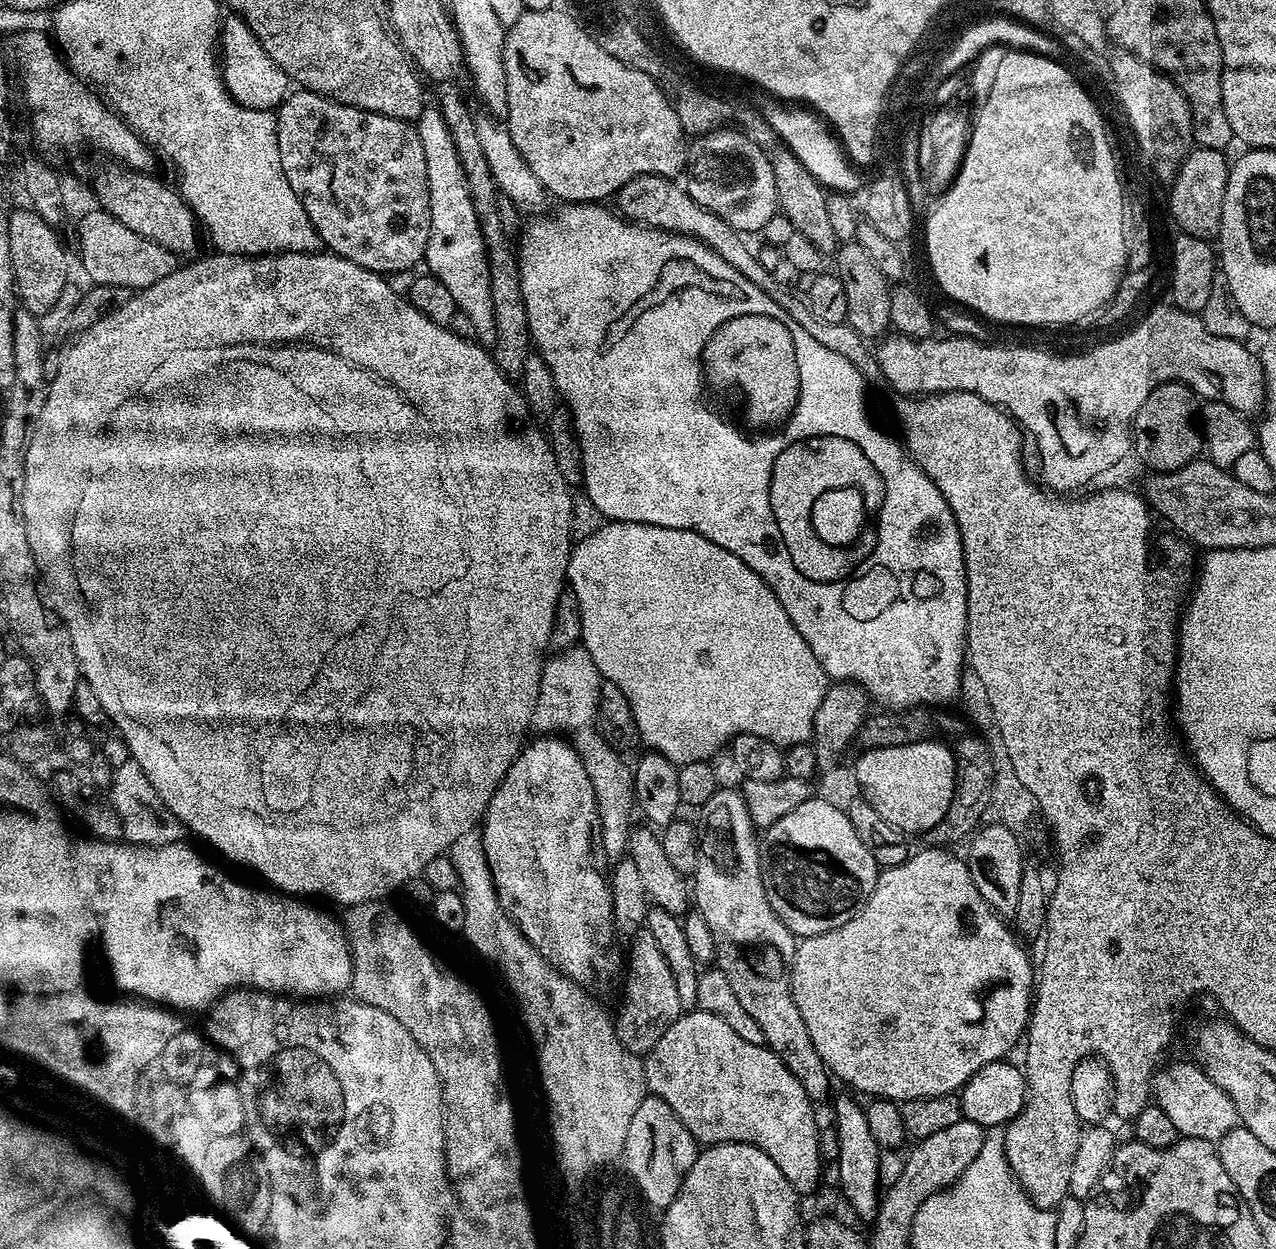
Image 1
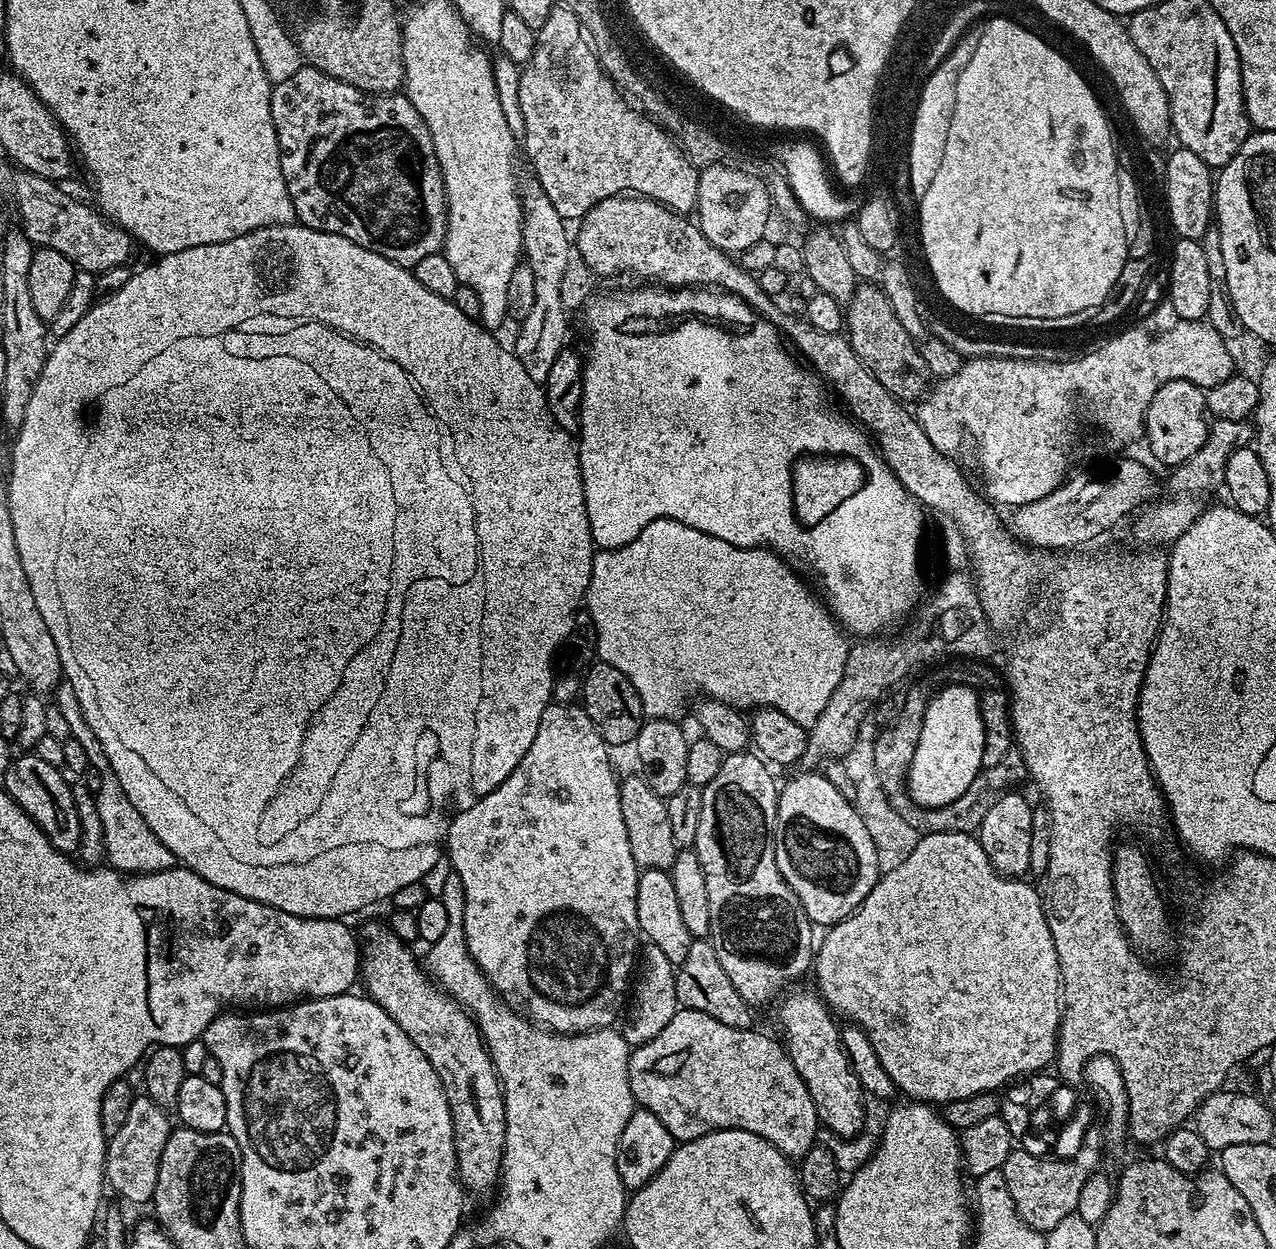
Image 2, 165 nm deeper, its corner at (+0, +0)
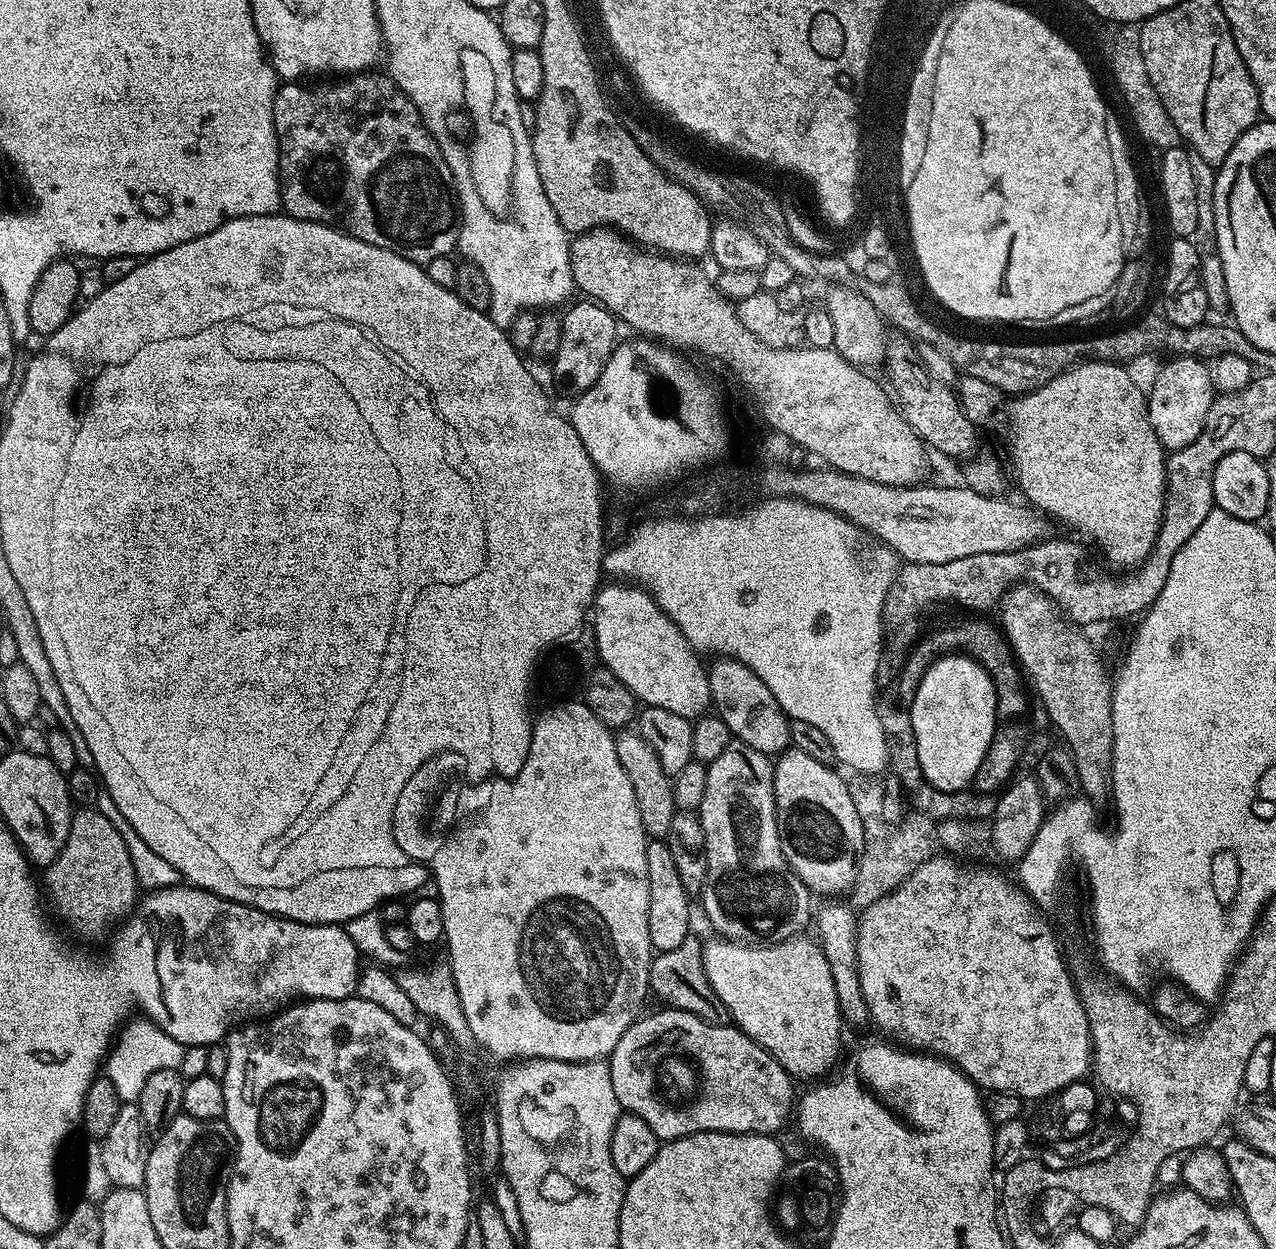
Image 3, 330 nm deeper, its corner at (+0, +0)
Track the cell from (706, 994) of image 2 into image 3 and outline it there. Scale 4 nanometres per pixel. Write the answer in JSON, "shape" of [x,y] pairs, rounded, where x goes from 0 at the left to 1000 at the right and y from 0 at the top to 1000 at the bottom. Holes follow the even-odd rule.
{"shape":[[[540,748],[532,757],[528,757],[528,761],[514,762],[512,765],[508,790],[510,797],[518,801],[516,802],[518,805],[544,812],[555,820],[570,821],[571,819],[572,814],[566,799],[560,796],[553,783],[552,756],[545,748]]]}

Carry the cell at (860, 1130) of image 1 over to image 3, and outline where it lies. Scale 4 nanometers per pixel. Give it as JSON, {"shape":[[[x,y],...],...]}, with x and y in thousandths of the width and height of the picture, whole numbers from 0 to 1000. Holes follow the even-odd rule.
{"shape":[[[625,748],[620,749],[618,753],[610,753],[607,754],[581,754],[570,751],[560,751],[561,753],[554,753],[552,756],[552,776],[553,777],[553,783],[556,786],[560,796],[563,796],[563,799],[566,799],[573,819],[579,823],[581,826],[584,826],[592,836],[597,837],[617,857],[618,861],[621,863],[638,861],[647,858],[652,853],[654,855],[659,848],[658,820],[660,821],[660,814],[658,806],[657,805],[657,796],[654,793],[654,783],[650,783],[650,770],[647,770],[647,764],[643,760],[642,755],[636,751],[632,753],[632,750],[632,749]]]}

